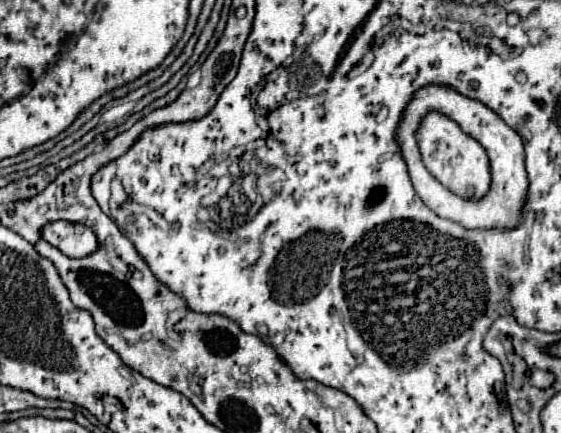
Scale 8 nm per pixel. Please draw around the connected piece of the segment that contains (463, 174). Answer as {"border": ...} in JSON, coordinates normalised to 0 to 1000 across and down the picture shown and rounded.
{"border":[[[763,256],[742,298],[742,326],[759,390],[791,432],[799,432],[820,455],[863,455],[870,446],[870,427],[873,427],[870,358],[848,321],[841,321],[820,298],[813,279],[806,279],[791,261]]]}

